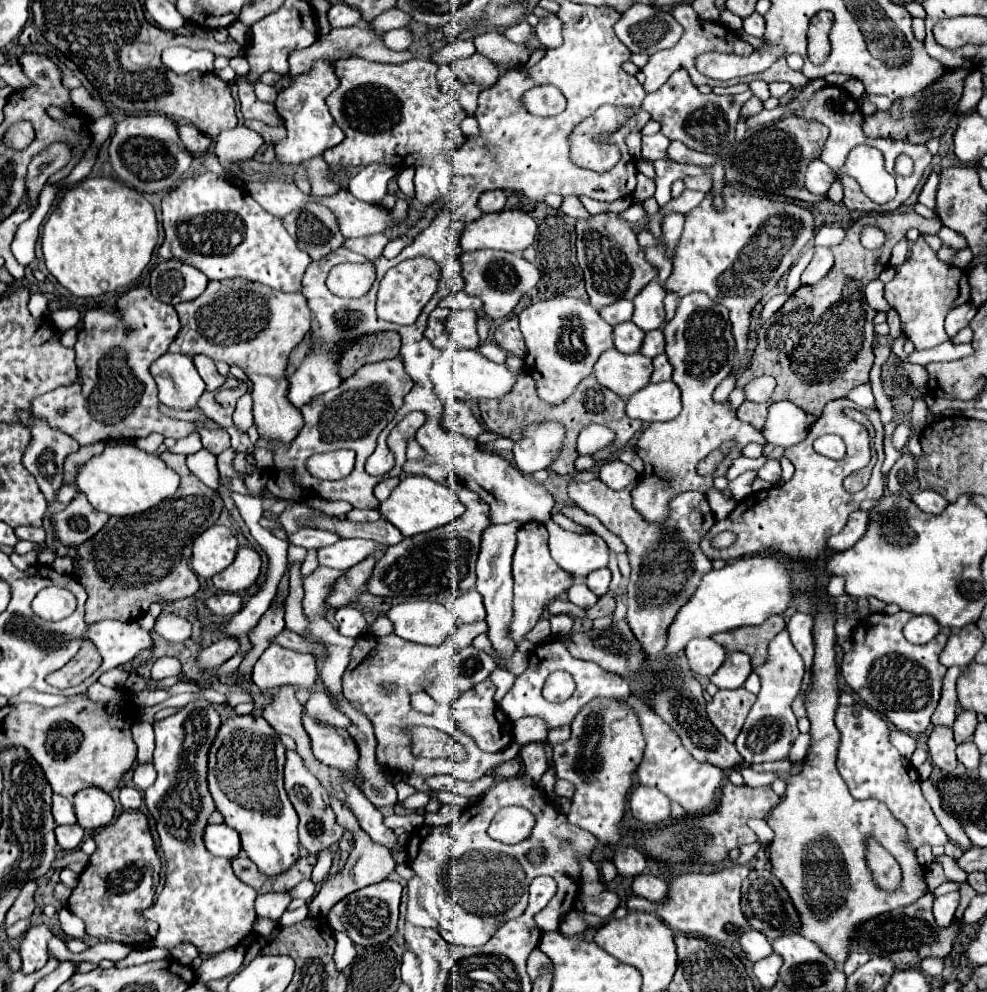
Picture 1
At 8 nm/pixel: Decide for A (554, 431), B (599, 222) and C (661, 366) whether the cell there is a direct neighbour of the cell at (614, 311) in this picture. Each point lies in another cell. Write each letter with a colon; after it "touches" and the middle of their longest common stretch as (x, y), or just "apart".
A: apart
B: touches (615, 301)
C: apart

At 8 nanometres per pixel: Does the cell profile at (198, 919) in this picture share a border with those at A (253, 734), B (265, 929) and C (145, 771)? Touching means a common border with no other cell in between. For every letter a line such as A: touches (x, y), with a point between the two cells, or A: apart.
A: touches (207, 767)
B: touches (252, 926)
C: touches (155, 777)

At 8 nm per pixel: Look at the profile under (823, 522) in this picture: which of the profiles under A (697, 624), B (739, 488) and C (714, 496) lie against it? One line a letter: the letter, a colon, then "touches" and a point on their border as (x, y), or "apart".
A: touches (752, 555)
B: touches (745, 497)
C: touches (728, 514)

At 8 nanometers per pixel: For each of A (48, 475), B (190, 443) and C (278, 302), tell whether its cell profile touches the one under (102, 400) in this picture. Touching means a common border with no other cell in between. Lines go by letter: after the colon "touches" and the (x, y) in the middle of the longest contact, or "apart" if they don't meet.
A: touches (57, 429)
B: touches (186, 436)
C: touches (177, 333)

